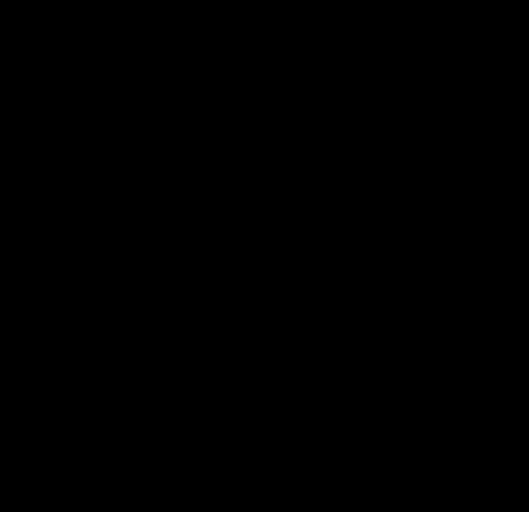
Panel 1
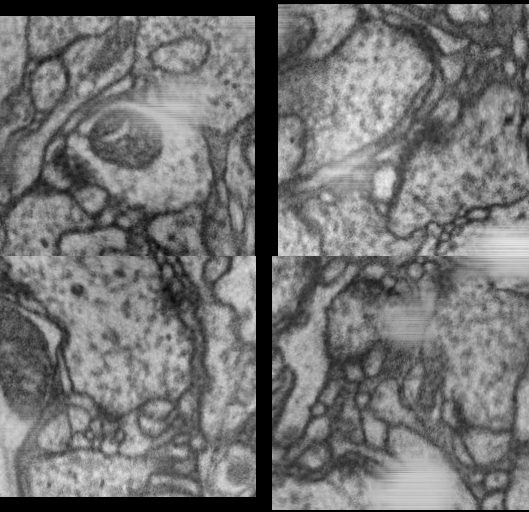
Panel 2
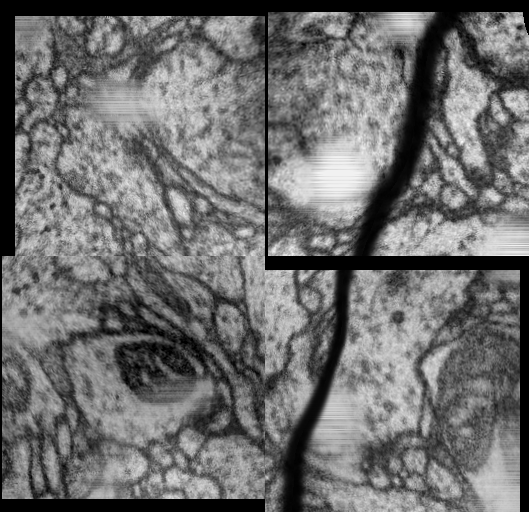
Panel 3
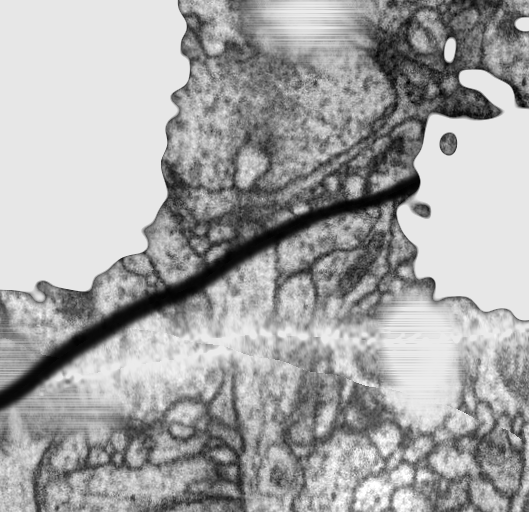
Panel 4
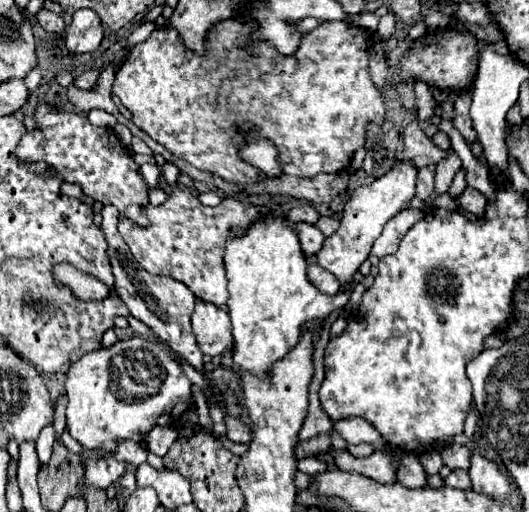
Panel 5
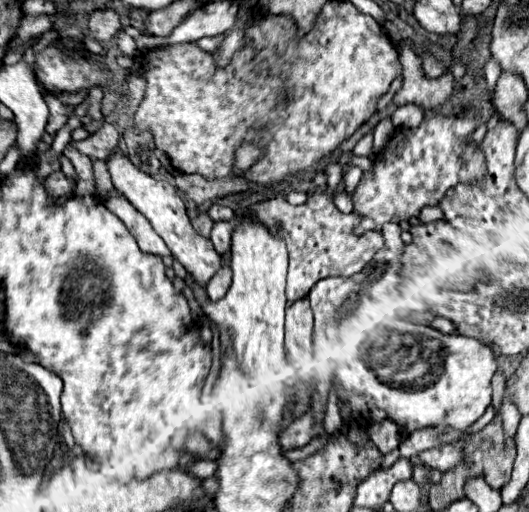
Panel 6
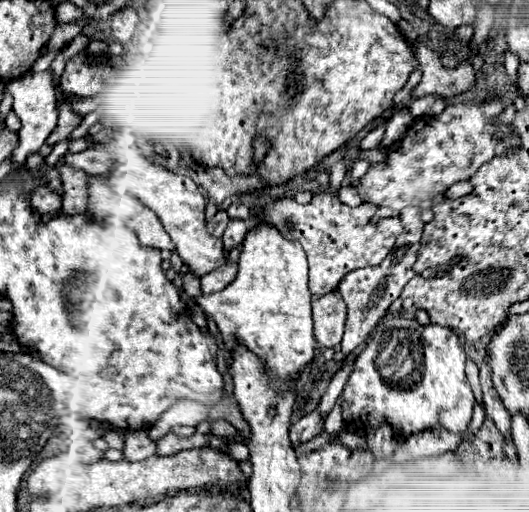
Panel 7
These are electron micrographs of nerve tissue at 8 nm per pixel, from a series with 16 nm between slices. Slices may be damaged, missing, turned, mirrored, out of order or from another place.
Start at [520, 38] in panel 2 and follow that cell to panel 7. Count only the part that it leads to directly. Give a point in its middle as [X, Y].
[511, 62]

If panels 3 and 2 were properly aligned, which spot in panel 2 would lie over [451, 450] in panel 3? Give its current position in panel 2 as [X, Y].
[44, 402]

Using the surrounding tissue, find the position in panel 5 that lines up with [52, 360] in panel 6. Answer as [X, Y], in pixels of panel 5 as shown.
[471, 345]

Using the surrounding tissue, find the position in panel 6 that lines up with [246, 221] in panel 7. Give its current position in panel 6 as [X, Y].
[231, 221]

